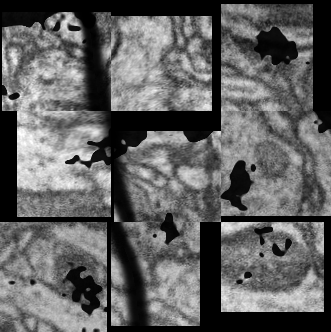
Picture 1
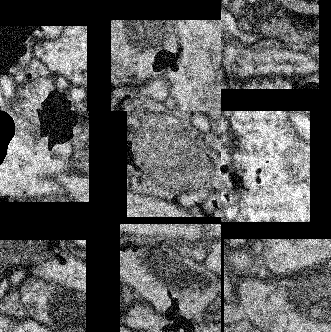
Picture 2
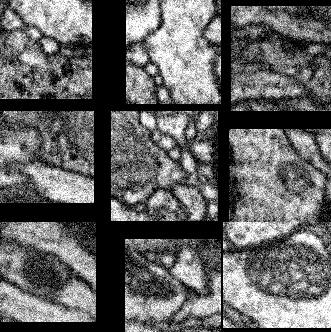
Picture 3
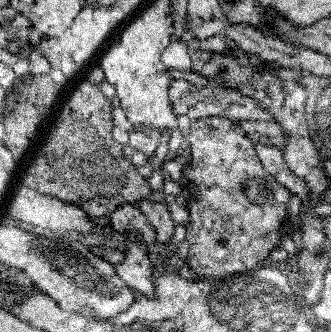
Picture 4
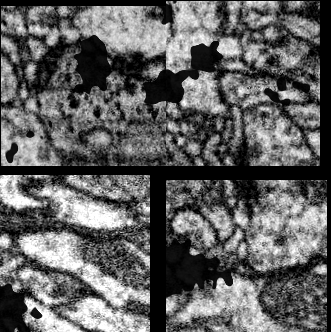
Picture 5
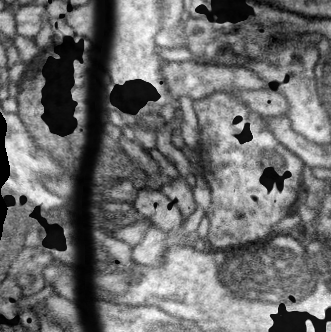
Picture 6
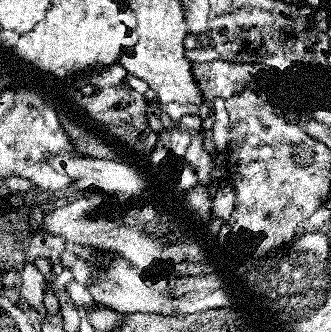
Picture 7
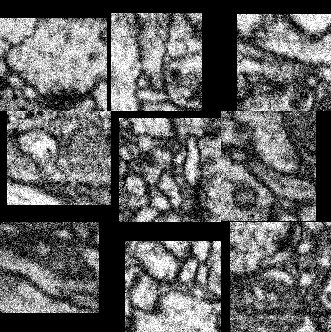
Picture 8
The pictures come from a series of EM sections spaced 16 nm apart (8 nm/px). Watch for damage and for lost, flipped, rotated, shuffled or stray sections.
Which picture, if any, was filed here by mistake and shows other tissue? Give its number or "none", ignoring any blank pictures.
none

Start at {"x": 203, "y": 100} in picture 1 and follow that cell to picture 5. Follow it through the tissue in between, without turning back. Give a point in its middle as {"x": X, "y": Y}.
{"x": 239, "y": 91}

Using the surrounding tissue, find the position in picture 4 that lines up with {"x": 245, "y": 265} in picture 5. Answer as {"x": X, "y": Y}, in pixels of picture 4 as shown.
{"x": 188, "y": 267}

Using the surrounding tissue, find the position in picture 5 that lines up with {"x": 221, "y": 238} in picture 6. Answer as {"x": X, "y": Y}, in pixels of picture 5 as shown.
{"x": 261, "y": 262}

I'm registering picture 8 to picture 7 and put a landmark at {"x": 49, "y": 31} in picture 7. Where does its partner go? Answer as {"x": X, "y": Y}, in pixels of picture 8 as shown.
{"x": 36, "y": 48}

